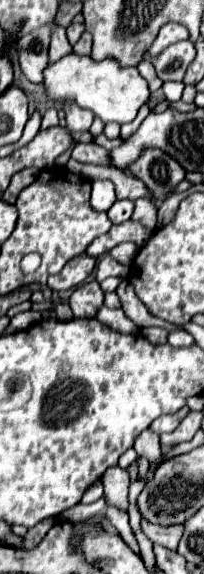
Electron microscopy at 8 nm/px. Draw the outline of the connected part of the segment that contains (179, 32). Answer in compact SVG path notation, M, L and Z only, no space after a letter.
M166 23L166 25L160 29L156 41L150 45L148 53L150 53L152 57L158 57L168 45L178 43L178 41L182 41L182 39L188 39L188 29L182 27L182 25L176 25L176 23Z

